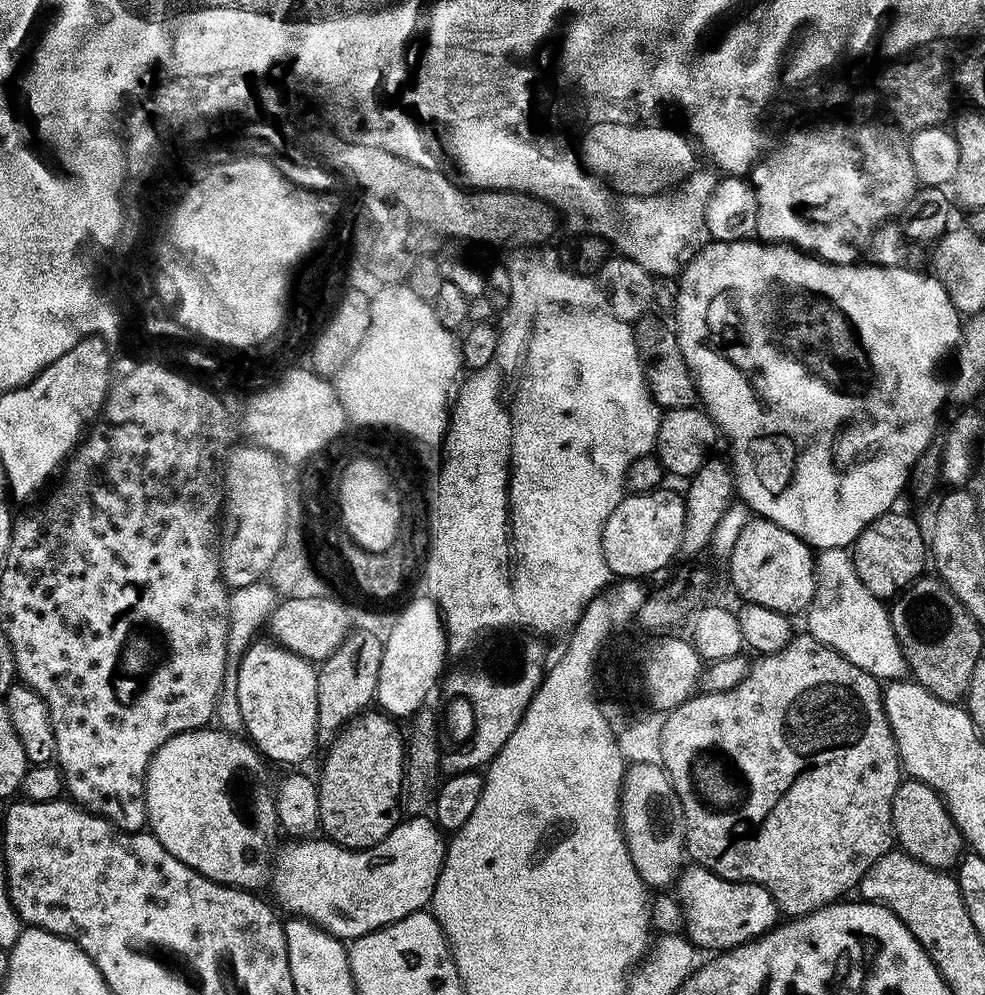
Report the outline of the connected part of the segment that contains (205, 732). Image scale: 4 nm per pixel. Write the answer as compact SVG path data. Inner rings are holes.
M205 726L202 728L192 728L189 732L180 732L176 736L170 737L163 746L150 758L148 769L144 775L144 809L148 815L146 821L147 831L158 842L162 842L162 846L166 846L166 850L170 854L174 854L174 858L178 858L178 862L182 862L186 866L190 866L198 874L202 874L206 878L210 878L219 884L225 884L231 888L242 888L245 890L260 890L260 888L269 883L270 865L274 859L274 845L277 843L276 832L278 833L278 821L276 818L276 797L274 795L273 785L268 785L268 772L264 769L265 761L259 752L247 739L239 740L236 736L231 736L228 732L219 732L216 726Z

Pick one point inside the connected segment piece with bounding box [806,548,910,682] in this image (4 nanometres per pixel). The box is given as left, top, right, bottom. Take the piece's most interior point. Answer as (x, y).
(843, 615)

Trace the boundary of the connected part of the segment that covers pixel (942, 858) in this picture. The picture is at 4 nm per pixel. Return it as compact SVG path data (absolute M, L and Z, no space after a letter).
M908 778L898 786L892 803L892 830L895 843L903 851L932 868L951 869L951 864L953 867L961 859L966 848L944 799L920 780Z

